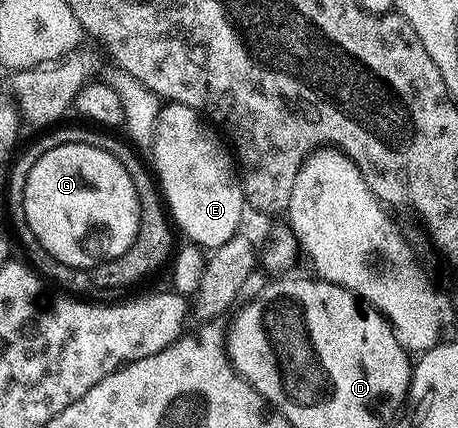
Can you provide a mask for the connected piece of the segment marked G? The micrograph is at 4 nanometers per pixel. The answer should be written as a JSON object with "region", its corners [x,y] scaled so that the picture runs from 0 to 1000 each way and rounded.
{"region":[[[148,334],[98,355],[70,400],[61,400],[52,430],[52,502],[68,547],[79,549],[87,577],[96,577],[107,596],[133,614],[194,633],[223,610],[271,596],[297,558],[306,521],[297,437],[288,437],[288,418],[279,400],[271,400],[262,371],[236,362],[236,353],[218,353],[218,343],[175,334]]]}

